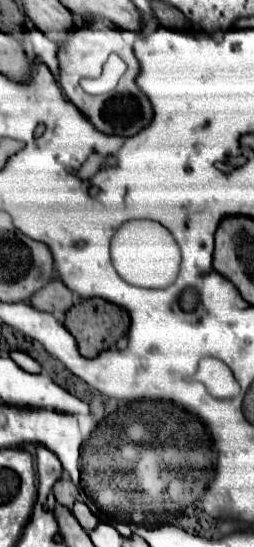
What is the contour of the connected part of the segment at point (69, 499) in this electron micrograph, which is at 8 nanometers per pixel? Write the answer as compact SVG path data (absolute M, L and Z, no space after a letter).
M68 475L60 477L60 479L54 483L54 497L56 497L56 501L62 503L62 505L66 505L68 509L72 509L74 501L76 501L76 493L78 493L78 489L76 489L76 485L70 481Z

